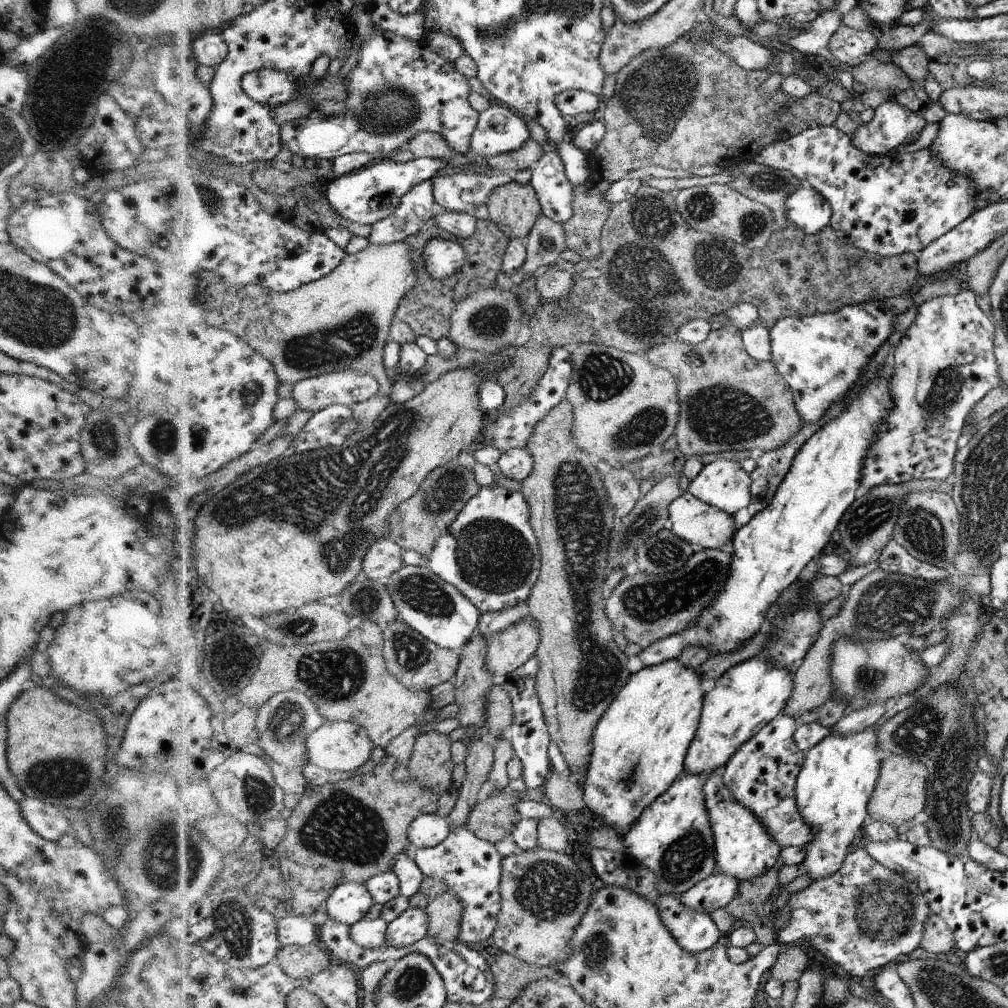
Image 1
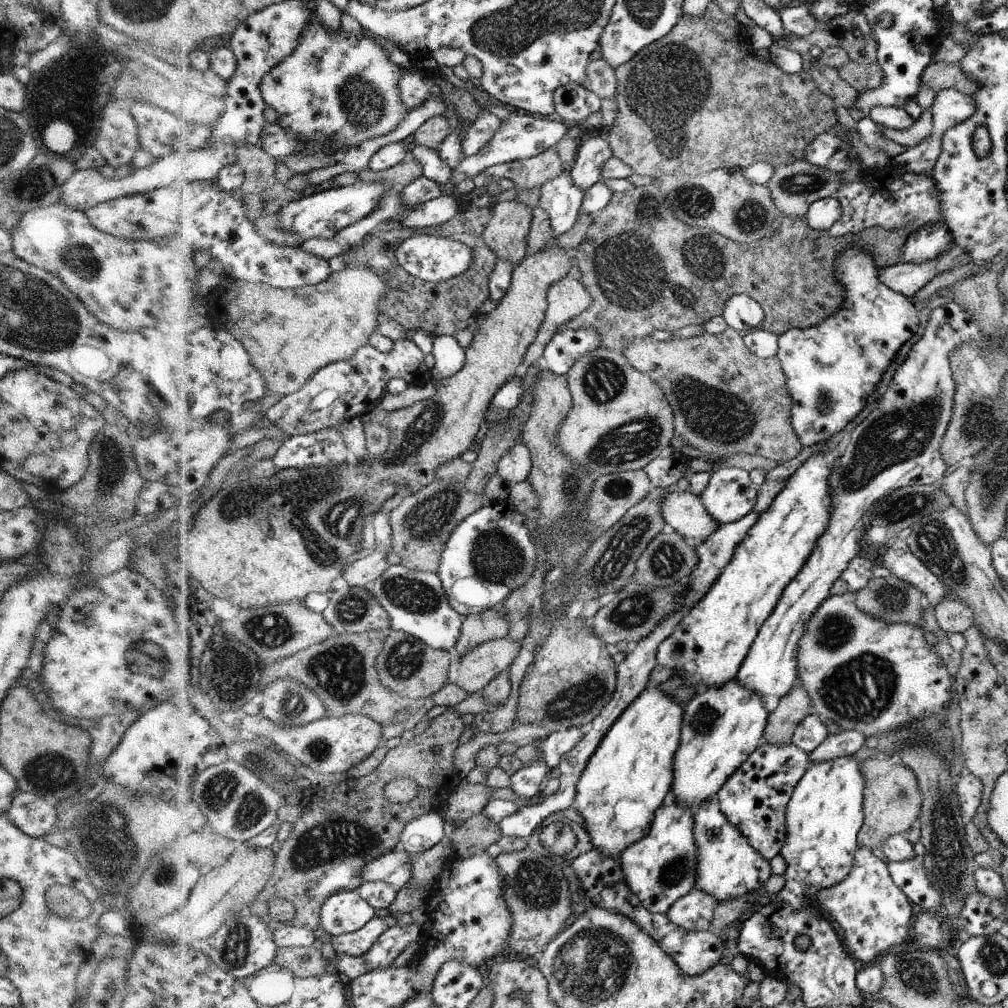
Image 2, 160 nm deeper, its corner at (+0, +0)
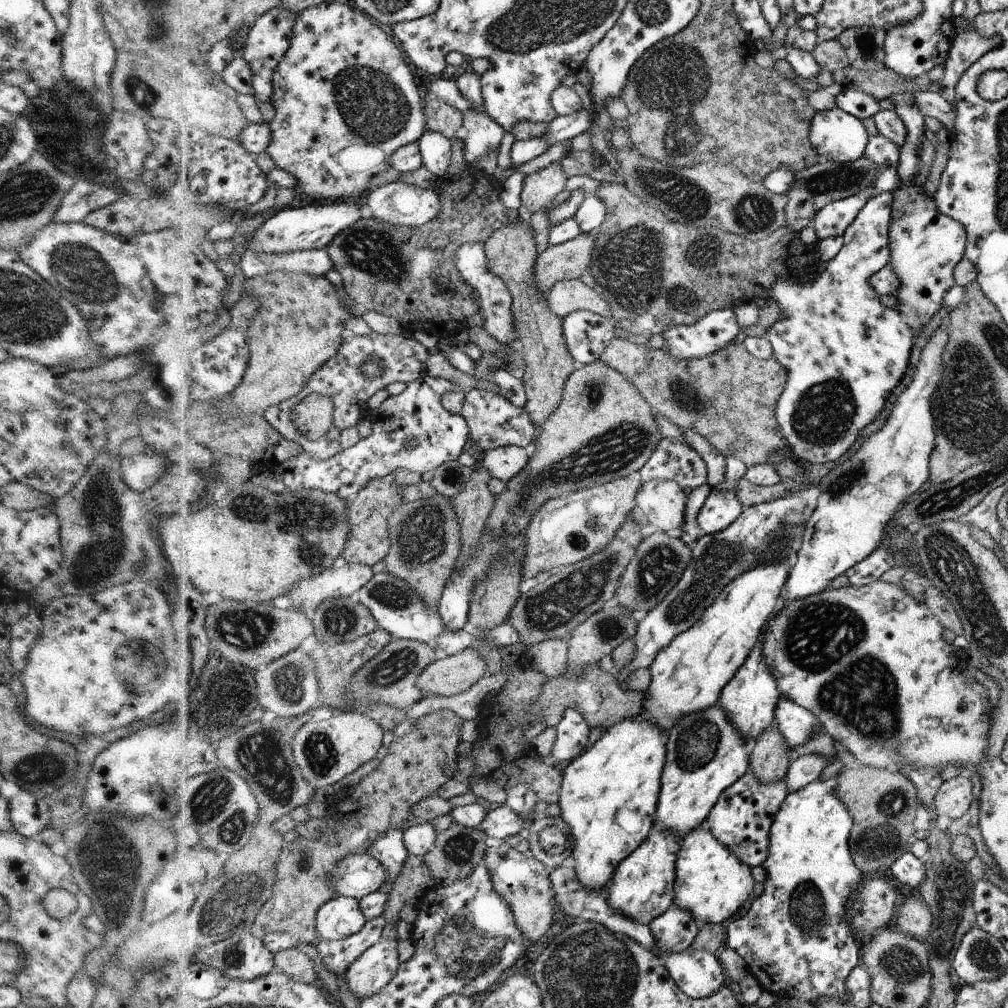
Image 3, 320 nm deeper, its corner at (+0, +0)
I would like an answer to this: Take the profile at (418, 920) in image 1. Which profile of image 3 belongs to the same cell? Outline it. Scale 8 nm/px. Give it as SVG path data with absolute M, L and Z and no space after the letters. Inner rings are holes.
M399 938L384 939L353 964L345 980L360 1002L383 991L396 978L402 963Z

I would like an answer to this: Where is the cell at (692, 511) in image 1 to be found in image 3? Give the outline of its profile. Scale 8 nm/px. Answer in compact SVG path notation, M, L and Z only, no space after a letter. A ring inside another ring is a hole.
M669 479L644 482L635 497L636 511L658 531L678 538L688 506L685 492L680 484Z

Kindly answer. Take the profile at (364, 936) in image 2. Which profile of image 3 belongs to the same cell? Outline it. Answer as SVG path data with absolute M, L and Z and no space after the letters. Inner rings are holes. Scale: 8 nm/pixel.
M380 917L366 923L358 934L339 941L322 940L317 945L321 960L332 971L346 975L353 964L365 956L374 945L383 941L387 918Z

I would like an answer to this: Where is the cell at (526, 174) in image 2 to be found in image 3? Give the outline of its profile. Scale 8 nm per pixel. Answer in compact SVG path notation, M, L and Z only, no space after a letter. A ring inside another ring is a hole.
M550 163L544 170L527 175L521 192L521 204L530 212L547 212L551 201L564 190L567 181L561 163Z

